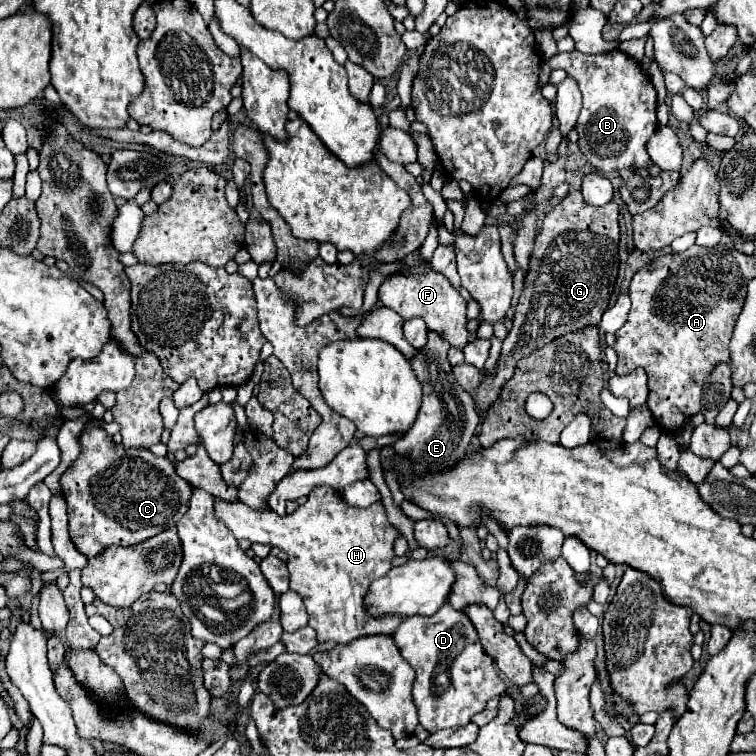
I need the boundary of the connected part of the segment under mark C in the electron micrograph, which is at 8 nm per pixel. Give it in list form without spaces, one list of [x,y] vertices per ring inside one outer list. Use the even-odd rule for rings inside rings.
[[[85,426],[79,434],[81,452],[61,474],[59,484],[67,502],[69,536],[87,558],[109,546],[135,546],[175,526],[189,508],[193,488],[177,478],[169,458],[159,458],[143,448],[115,444],[103,426]]]

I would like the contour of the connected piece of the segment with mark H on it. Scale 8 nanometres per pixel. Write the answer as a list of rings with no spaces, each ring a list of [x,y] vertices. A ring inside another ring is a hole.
[[[315,486],[307,502],[287,516],[253,510],[243,502],[225,502],[219,498],[215,498],[215,514],[237,540],[247,538],[249,542],[279,546],[289,554],[291,588],[303,596],[309,626],[317,632],[319,642],[333,640],[347,644],[353,638],[371,634],[391,636],[395,626],[403,622],[403,618],[365,618],[365,610],[361,610],[365,586],[391,570],[395,556],[393,540],[399,536],[387,522],[381,502],[369,508],[355,508],[331,486]]]

